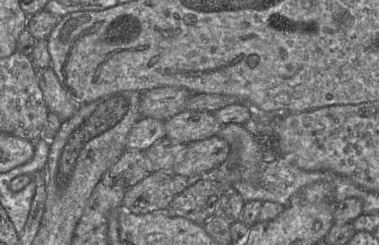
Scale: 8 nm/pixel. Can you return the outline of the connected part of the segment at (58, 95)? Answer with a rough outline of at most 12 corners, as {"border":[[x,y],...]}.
{"border":[[36,69],[48,111],[61,122],[77,107],[68,98],[53,69]]}

